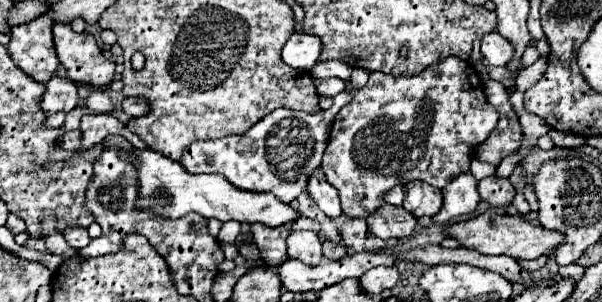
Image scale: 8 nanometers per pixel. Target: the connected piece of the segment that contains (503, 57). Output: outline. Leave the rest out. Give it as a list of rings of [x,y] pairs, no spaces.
[[[491,32],[481,38],[481,52],[489,64],[505,66],[515,54],[515,46],[507,38],[503,38],[499,32]]]

